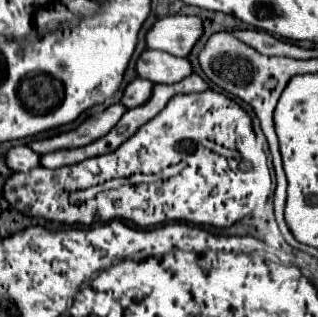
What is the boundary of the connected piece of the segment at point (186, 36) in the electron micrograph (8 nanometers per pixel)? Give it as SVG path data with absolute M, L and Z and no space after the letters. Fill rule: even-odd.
M165 16L147 30L145 46L185 58L199 40L201 32L203 26L197 16Z

